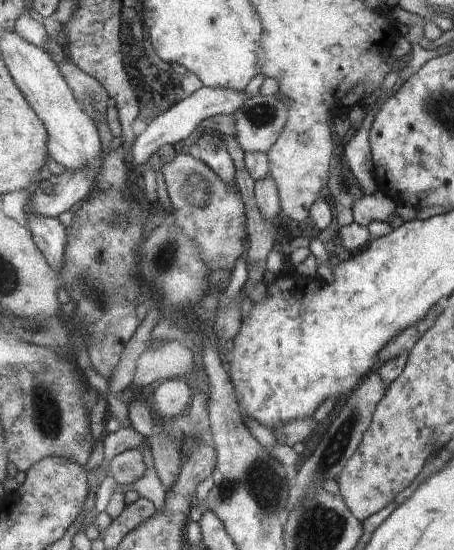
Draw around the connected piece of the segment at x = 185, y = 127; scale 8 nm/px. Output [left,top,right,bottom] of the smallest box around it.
[130,86,247,171]

